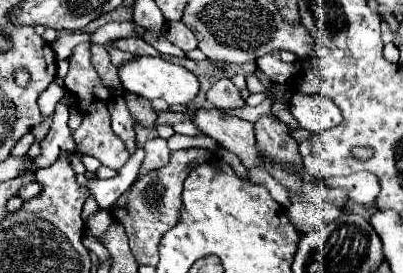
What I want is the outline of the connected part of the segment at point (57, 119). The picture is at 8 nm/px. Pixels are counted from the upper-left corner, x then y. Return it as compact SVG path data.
M68 93L68 97L56 105L56 113L52 117L52 127L50 127L46 139L40 143L42 153L38 159L34 159L36 167L30 169L28 173L34 173L40 167L52 165L56 161L56 157L64 151L76 153L76 141L72 139L72 131L68 127L70 107L76 107L76 95L72 95L72 93Z

